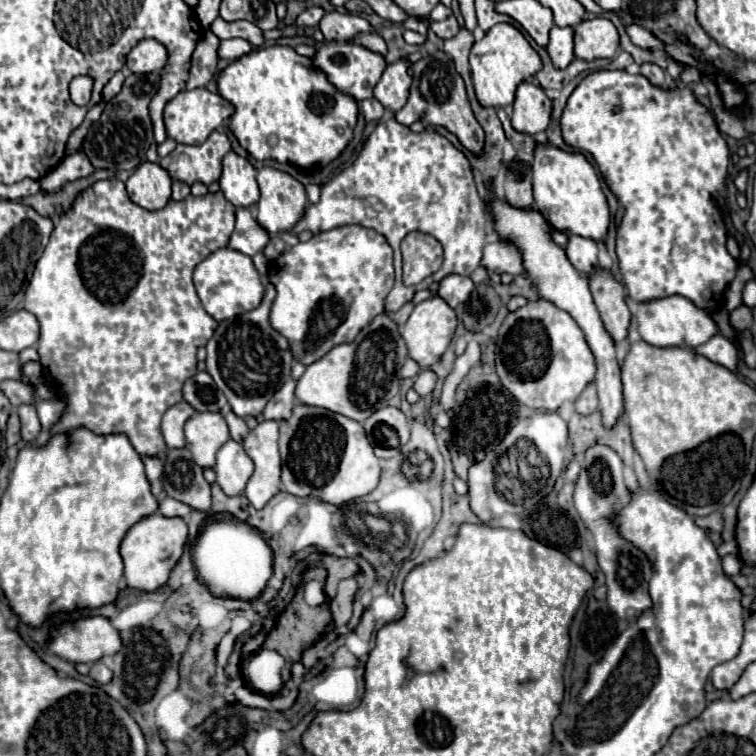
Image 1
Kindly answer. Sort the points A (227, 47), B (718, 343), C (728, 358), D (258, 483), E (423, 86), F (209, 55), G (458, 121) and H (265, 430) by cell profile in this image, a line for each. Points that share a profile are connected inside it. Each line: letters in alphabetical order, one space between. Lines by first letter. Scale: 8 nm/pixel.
A
B C
D H
E G
F

